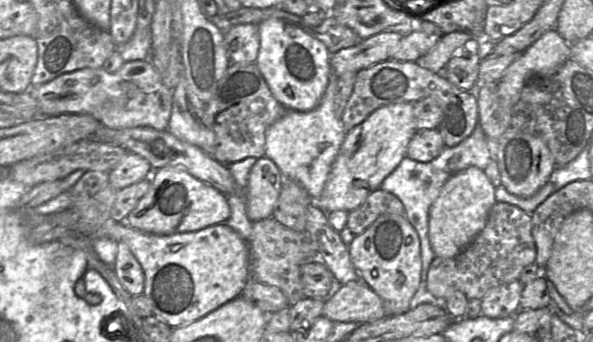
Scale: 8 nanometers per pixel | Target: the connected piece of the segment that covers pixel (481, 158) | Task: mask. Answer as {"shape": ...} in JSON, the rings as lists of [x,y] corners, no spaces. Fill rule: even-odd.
{"shape":[[[477,124],[468,138],[456,146],[445,146],[441,154],[430,162],[418,162],[406,155],[380,185],[382,190],[392,193],[400,199],[405,209],[405,217],[419,235],[422,259],[421,281],[427,280],[429,267],[435,258],[428,236],[431,205],[438,198],[442,187],[451,176],[472,166],[484,170],[492,159],[496,160],[498,141],[488,140],[480,125]]]}

